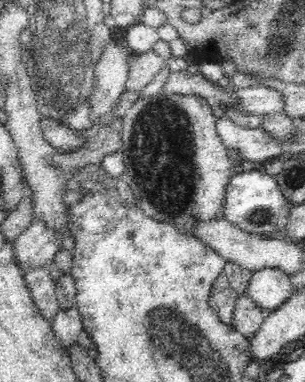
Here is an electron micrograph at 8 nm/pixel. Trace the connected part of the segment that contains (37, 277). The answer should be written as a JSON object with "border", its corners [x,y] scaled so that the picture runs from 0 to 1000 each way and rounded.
{"border":[[[108,699],[89,704],[79,712],[79,730],[121,809],[154,838],[170,843],[200,804],[184,770],[184,736],[167,720],[164,702]]]}

